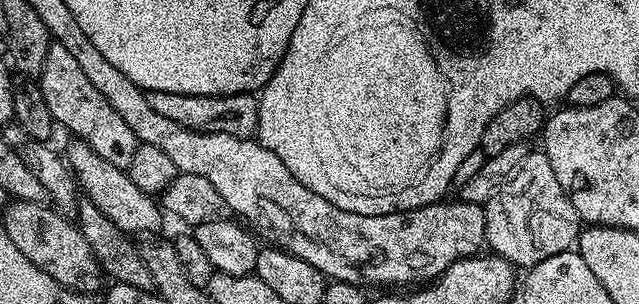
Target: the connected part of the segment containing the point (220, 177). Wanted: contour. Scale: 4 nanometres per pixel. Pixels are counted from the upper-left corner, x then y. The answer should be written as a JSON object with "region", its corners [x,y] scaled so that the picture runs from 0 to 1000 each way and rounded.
{"region":[[[133,220],[130,243],[167,319],[174,359],[199,398],[205,438],[211,438],[216,474],[239,477],[255,490],[272,530],[282,569],[305,569],[305,582],[318,582],[336,609],[336,635],[355,661],[360,697],[372,724],[382,727],[416,803],[438,813],[440,822],[480,859],[480,872],[493,872],[516,921],[529,918],[560,938],[577,931],[640,931],[634,938],[659,938],[692,905],[712,859],[745,842],[759,793],[759,684],[750,668],[725,668],[720,661],[685,661],[670,668],[667,681],[642,694],[620,694],[598,707],[570,707],[549,701],[543,688],[531,688],[531,674],[518,674],[512,648],[499,648],[499,635],[487,635],[474,595],[468,595],[430,516],[424,490],[418,490],[401,454],[357,444],[347,431],[300,431],[250,372],[243,372],[233,342],[233,316],[205,266],[175,220]]]}

